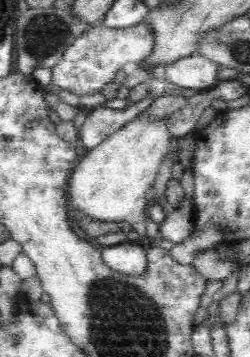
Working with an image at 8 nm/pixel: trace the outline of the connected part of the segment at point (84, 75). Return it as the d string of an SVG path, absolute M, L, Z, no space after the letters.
M148 22L125 29L111 29L101 23L81 35L72 46L68 46L60 62L52 68L51 81L57 88L79 97L100 92L106 84L112 82L118 70L144 63L152 54L156 42L156 34Z

